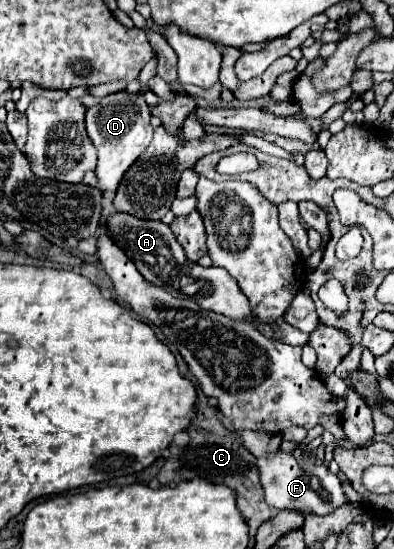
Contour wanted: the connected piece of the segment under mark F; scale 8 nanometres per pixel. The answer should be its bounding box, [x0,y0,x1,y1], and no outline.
[255,449,349,517]

